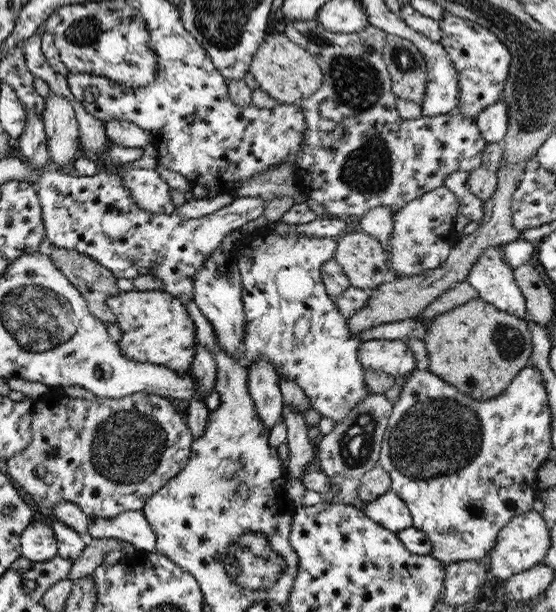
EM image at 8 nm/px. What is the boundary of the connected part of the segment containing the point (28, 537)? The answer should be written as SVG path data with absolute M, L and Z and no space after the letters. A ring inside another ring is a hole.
M42 521L30 522L19 535L19 550L20 558L26 558L32 562L49 561L57 555L52 528Z

